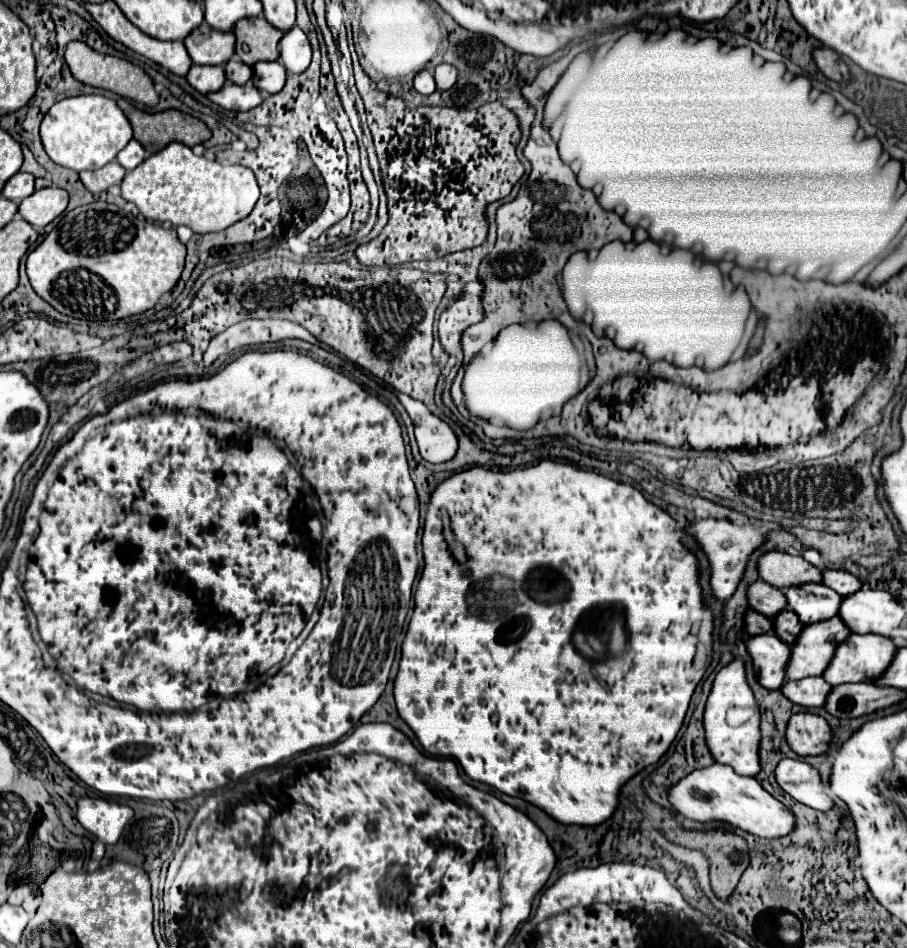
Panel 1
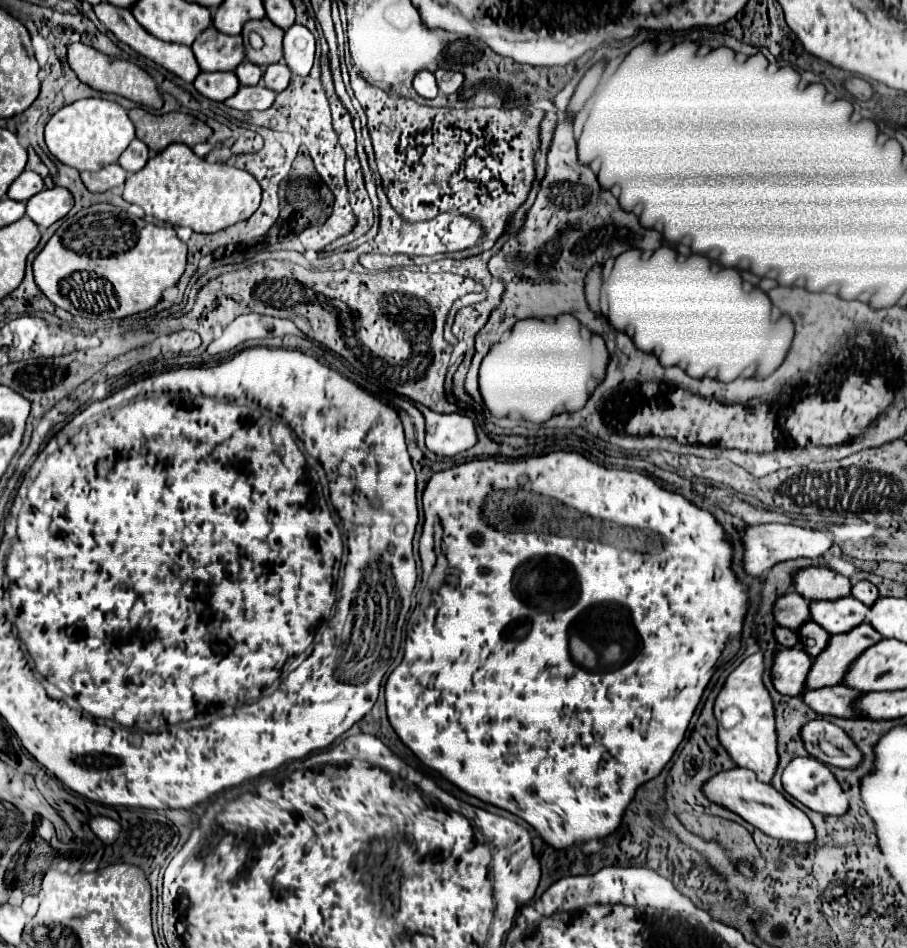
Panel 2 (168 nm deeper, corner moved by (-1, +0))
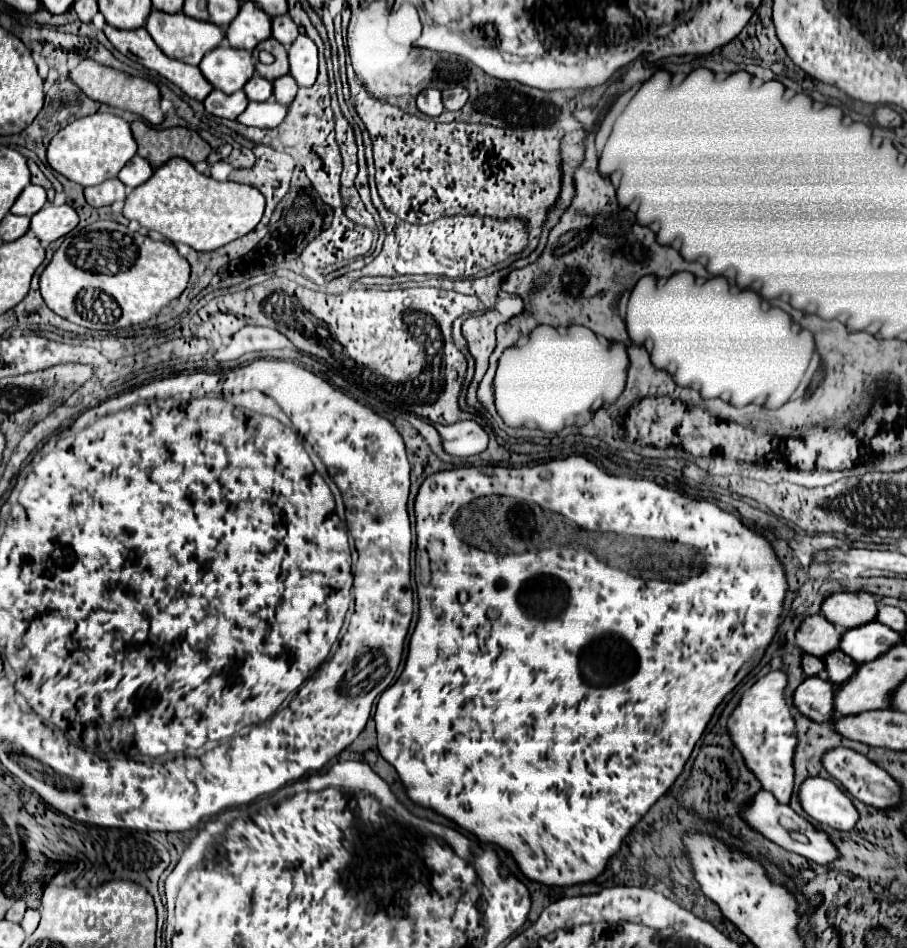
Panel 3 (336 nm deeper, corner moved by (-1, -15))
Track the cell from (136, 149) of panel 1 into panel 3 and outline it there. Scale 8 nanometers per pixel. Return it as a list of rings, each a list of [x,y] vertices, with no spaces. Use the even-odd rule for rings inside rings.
[[[140,155],[132,157],[132,159],[124,165],[124,169],[118,173],[118,179],[122,179],[122,183],[128,185],[130,189],[146,183],[150,177],[152,177],[152,167],[150,167],[150,163],[148,163],[146,159],[142,159]]]

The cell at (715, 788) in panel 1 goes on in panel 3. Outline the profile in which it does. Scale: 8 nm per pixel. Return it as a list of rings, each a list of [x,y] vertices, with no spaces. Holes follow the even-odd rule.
[[[760,791],[756,799],[752,799],[748,811],[742,813],[742,817],[748,821],[748,825],[760,833],[764,833],[770,841],[778,843],[780,847],[794,851],[798,855],[804,855],[806,859],[812,859],[814,863],[832,863],[840,857],[836,845],[832,843],[830,835],[822,829],[818,829],[814,823],[810,823],[806,817],[800,817],[790,805],[782,805],[770,791]]]

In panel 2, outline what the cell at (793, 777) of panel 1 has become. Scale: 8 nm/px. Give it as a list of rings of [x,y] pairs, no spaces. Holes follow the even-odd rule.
[[[812,756],[794,758],[782,774],[782,784],[794,800],[814,812],[842,816],[848,810],[848,800],[836,778]]]

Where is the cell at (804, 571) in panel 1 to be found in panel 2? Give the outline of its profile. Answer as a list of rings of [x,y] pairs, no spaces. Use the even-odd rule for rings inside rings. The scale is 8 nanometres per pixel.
[[[806,566],[794,572],[792,590],[804,596],[806,600],[836,600],[848,596],[852,582],[822,566]]]

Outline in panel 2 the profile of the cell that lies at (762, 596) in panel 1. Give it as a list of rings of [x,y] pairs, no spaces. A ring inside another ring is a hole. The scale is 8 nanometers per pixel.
[[[788,592],[778,596],[778,600],[774,602],[772,608],[774,620],[784,626],[784,628],[792,628],[796,630],[804,620],[810,620],[808,616],[808,600],[804,600],[800,594],[796,592]]]

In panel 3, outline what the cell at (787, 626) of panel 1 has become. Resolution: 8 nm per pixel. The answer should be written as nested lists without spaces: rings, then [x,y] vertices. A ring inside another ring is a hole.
[[[834,651],[832,655],[828,655],[828,659],[824,659],[824,663],[828,663],[830,683],[834,683],[836,687],[844,685],[858,671],[858,663],[850,655],[846,655],[842,651]]]

